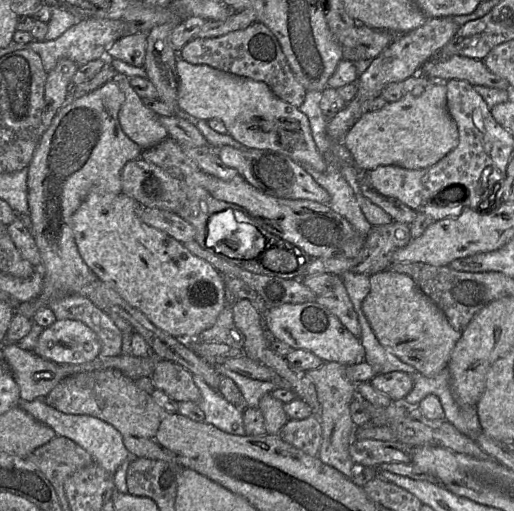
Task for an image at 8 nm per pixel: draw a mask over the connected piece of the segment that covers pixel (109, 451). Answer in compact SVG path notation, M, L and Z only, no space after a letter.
M43 399L22 401L19 406L38 421L50 426L57 435L65 436L83 447L98 464L114 474L116 489L121 493L127 491L127 470L137 456L130 454L123 442L122 434L111 424L91 415L66 414L48 405Z

